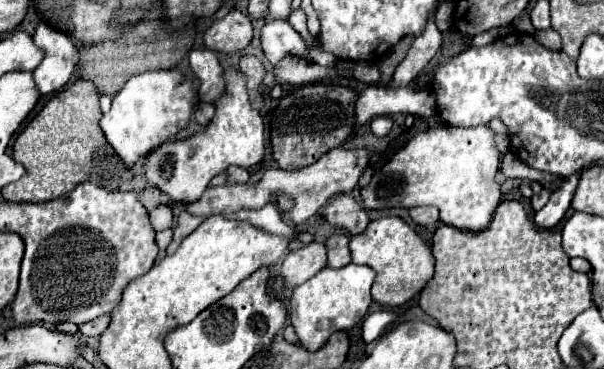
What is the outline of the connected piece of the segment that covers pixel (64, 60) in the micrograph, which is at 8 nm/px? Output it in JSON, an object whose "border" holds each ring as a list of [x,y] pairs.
{"border":[[[46,23],[38,25],[32,39],[40,49],[46,51],[44,61],[34,69],[34,81],[40,93],[46,95],[60,91],[72,77],[74,67],[78,65],[78,47],[66,33]]]}

